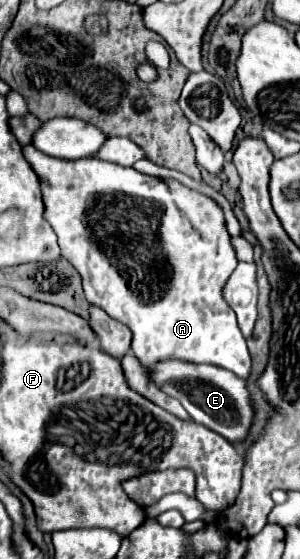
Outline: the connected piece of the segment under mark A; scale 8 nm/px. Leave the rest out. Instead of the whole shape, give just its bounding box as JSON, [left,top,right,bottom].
[23,146,251,378]

